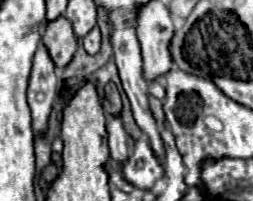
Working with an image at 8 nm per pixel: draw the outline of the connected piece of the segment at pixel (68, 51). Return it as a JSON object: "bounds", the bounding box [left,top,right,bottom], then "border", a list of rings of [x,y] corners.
{"bounds":[42,16,76,68],"border":[[[58,16],[56,20],[46,20],[42,30],[42,44],[46,46],[52,62],[58,68],[64,68],[76,52],[76,36],[72,32],[70,20],[64,16]]]}

